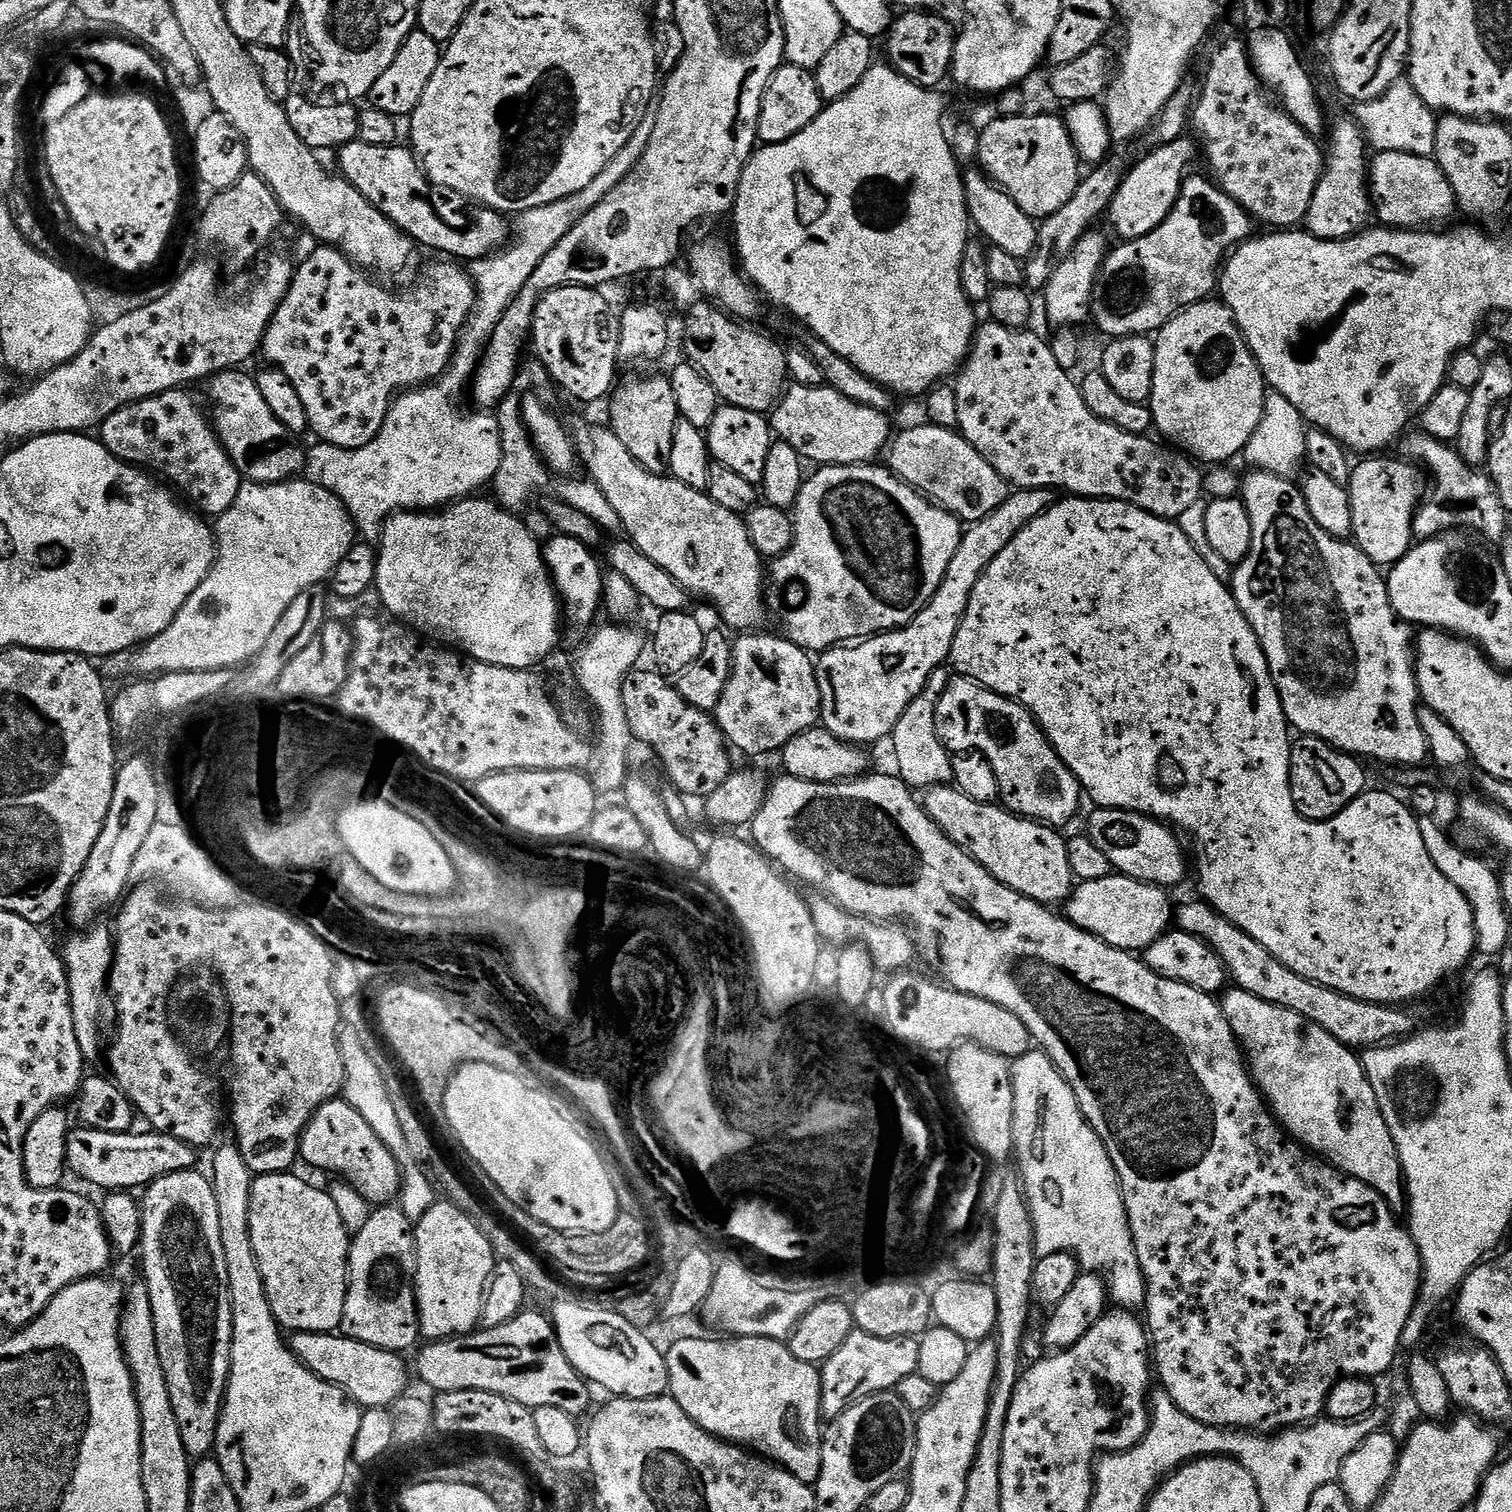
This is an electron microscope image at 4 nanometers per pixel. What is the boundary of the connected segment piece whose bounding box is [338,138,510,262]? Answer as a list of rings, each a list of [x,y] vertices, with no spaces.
[[[359,138],[350,141],[349,144],[343,144],[338,150],[339,175],[348,180],[350,186],[354,186],[358,194],[362,194],[362,198],[369,200],[390,223],[406,233],[419,247],[421,244],[424,248],[433,248],[434,251],[440,252],[436,254],[443,254],[460,262],[471,262],[481,260],[483,256],[491,256],[493,252],[499,252],[509,243],[510,224],[509,221],[508,224],[504,221],[507,220],[505,213],[496,212],[493,208],[485,208],[483,204],[469,202],[459,194],[441,194],[421,168],[411,147],[400,147],[396,144],[370,146]]]

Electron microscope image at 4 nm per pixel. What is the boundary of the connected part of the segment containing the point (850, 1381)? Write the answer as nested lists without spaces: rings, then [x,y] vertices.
[[[853,1327],[850,1338],[846,1338],[846,1342],[842,1342],[842,1346],[838,1346],[819,1369],[821,1413],[835,1418],[857,1400],[893,1391],[902,1378],[910,1378],[910,1374],[918,1372],[919,1345],[919,1339],[914,1336],[877,1338],[874,1334],[866,1334],[866,1330]]]

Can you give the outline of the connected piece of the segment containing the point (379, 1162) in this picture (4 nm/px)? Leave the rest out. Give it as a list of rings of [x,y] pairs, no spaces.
[[[327,1100],[312,1116],[306,1130],[300,1135],[299,1159],[312,1168],[337,1172],[353,1188],[357,1188],[373,1206],[388,1206],[399,1197],[402,1187],[400,1167],[386,1148],[382,1138],[374,1134],[366,1118],[354,1110],[347,1100]]]

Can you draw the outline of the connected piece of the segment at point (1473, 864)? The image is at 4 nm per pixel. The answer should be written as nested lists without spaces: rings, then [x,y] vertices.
[[[1421,816],[1418,819],[1418,830],[1422,830],[1422,842],[1426,842],[1426,854],[1434,858],[1434,866],[1462,890],[1466,902],[1470,902],[1470,910],[1474,914],[1476,927],[1476,947],[1482,953],[1500,952],[1508,944],[1509,909],[1504,907],[1504,895],[1500,889],[1500,878],[1497,869],[1492,869],[1484,860],[1463,852],[1450,837],[1444,833],[1436,816]]]

